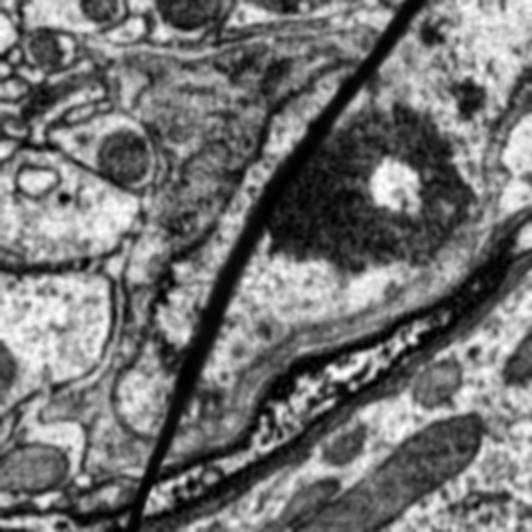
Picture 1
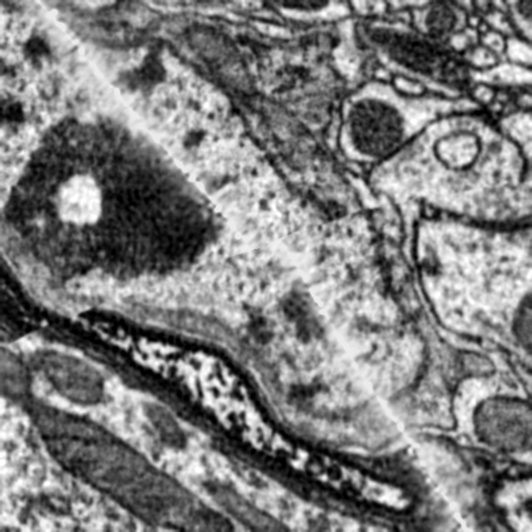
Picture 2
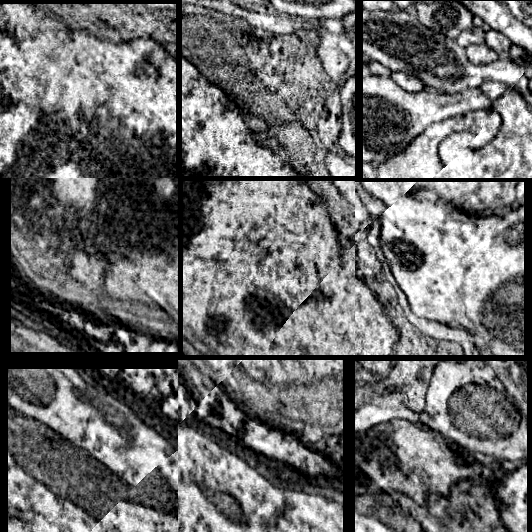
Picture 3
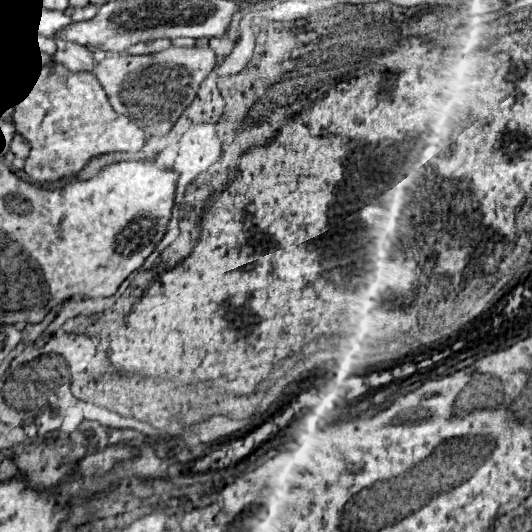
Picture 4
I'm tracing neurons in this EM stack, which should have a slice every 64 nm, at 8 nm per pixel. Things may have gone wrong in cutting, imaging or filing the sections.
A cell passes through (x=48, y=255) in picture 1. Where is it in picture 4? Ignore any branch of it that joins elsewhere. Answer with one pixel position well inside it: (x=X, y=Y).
(x=64, y=115)

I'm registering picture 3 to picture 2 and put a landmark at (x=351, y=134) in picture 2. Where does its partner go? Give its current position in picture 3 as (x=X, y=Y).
(x=348, y=129)

